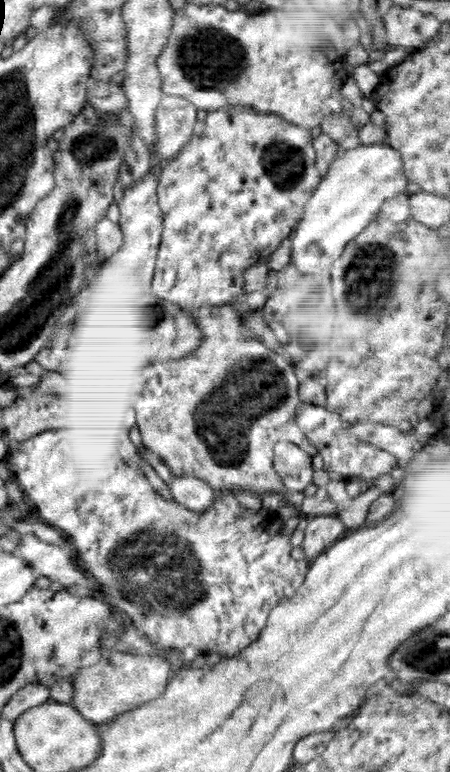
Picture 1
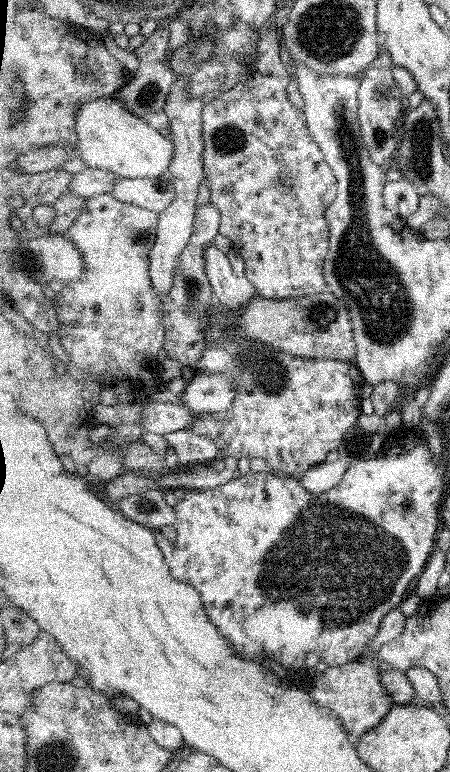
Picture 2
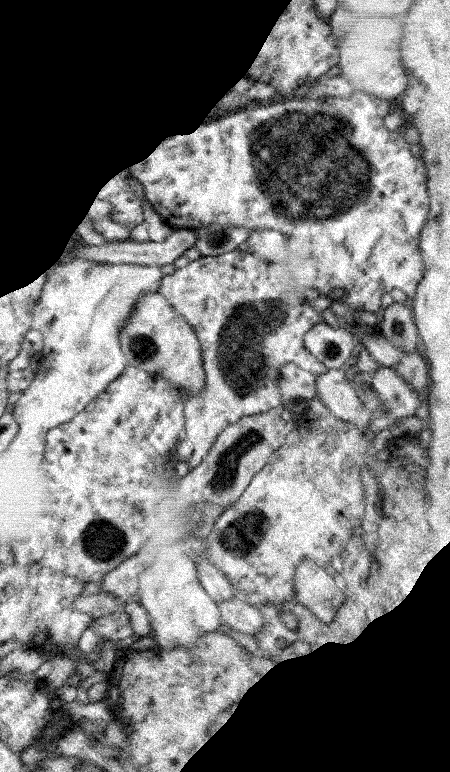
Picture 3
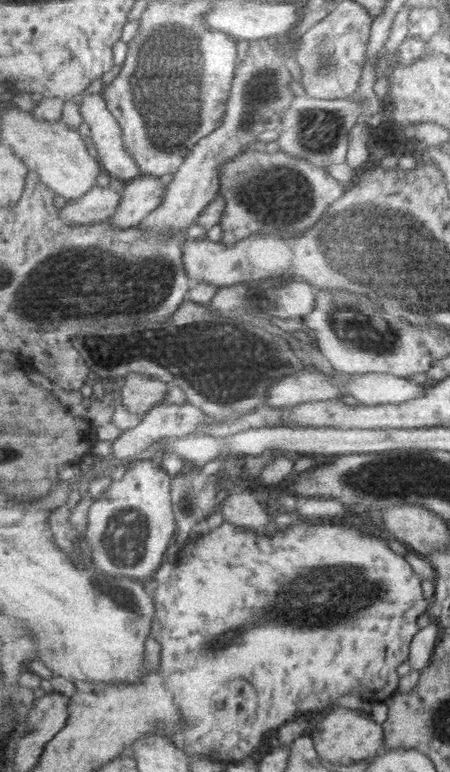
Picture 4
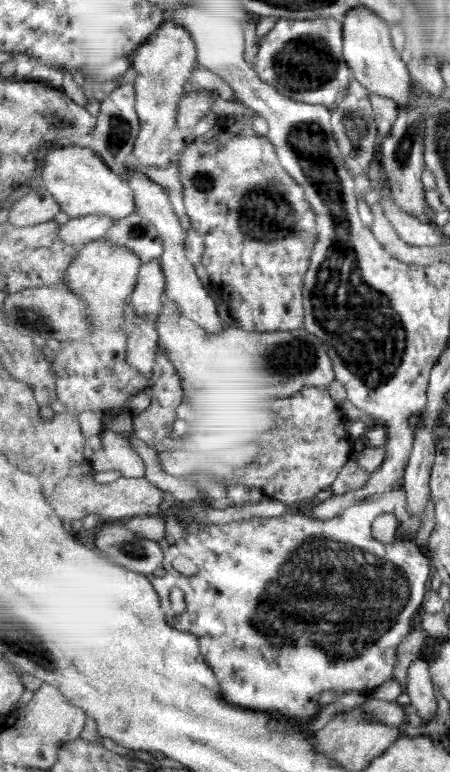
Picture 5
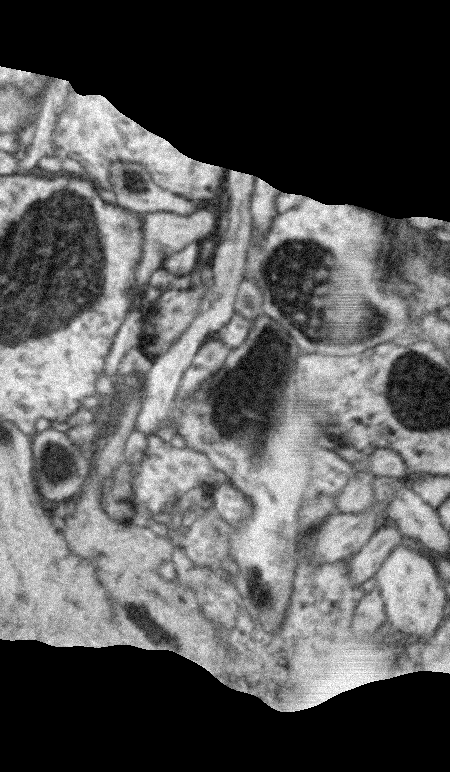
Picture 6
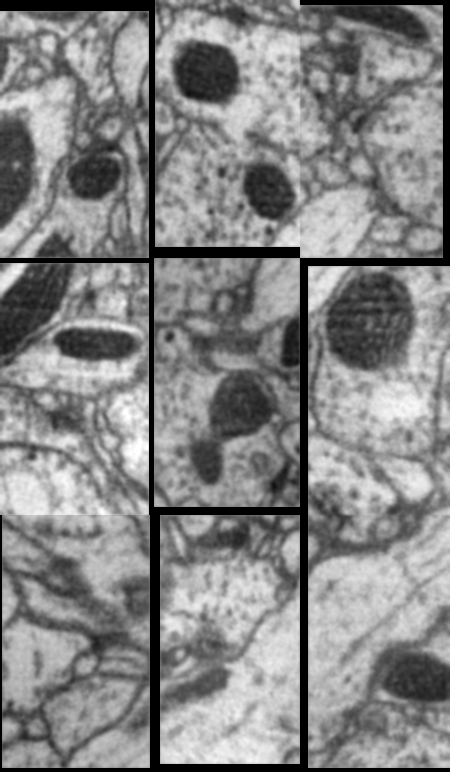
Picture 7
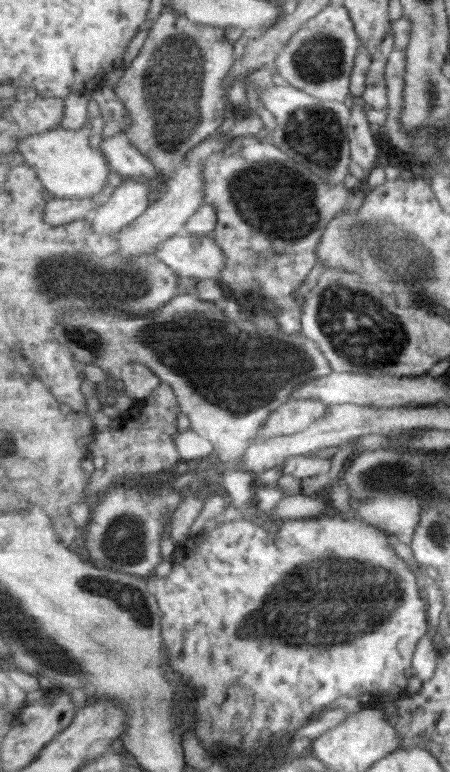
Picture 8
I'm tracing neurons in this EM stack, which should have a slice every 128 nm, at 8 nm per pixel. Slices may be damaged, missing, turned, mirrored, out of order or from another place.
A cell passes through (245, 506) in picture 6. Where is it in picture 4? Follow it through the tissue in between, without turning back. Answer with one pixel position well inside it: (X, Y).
(142, 393)

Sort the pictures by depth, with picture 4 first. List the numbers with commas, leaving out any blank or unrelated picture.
4, 8, 6, 5, 2, 3, 1, 7

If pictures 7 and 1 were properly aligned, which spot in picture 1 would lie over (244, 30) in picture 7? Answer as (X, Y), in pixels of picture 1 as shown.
(263, 21)

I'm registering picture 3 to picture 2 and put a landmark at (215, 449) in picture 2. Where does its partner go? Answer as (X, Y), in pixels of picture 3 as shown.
(313, 328)

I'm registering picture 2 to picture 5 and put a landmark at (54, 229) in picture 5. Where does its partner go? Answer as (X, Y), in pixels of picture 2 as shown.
(79, 179)

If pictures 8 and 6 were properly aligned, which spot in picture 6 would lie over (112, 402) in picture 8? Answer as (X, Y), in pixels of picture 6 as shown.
(189, 518)

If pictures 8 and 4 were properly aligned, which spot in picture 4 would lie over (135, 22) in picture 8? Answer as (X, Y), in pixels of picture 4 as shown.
(128, 22)

